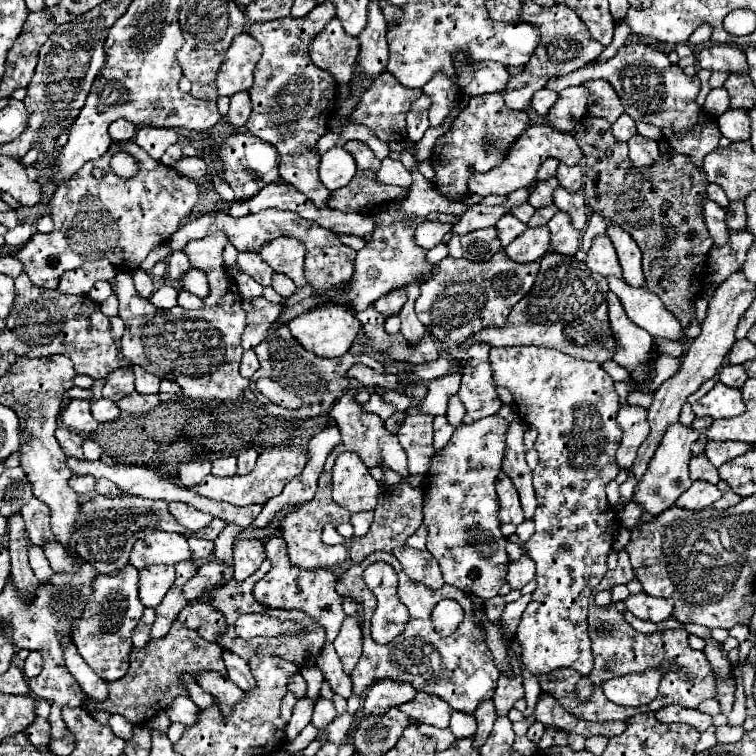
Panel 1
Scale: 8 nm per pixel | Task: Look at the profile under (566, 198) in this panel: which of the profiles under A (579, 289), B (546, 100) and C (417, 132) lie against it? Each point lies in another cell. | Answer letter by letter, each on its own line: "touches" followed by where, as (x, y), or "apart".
A: apart
B: apart
C: apart

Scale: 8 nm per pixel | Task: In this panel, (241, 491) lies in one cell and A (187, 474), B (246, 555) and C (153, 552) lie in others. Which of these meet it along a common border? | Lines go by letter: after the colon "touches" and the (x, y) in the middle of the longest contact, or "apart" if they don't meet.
A: touches (192, 484)
B: apart
C: apart

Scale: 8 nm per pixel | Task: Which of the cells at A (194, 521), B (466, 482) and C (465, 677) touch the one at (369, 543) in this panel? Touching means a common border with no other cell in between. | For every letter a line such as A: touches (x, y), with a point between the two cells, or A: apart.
A: apart
B: touches (423, 505)
C: touches (371, 553)

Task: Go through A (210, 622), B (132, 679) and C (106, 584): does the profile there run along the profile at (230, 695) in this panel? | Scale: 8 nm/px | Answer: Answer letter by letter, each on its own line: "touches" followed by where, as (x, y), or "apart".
A: apart
B: touches (211, 670)
C: apart

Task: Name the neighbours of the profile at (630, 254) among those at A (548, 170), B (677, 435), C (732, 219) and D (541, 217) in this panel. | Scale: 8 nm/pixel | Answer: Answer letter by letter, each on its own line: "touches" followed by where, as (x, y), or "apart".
A: apart
B: apart
C: apart
D: apart

